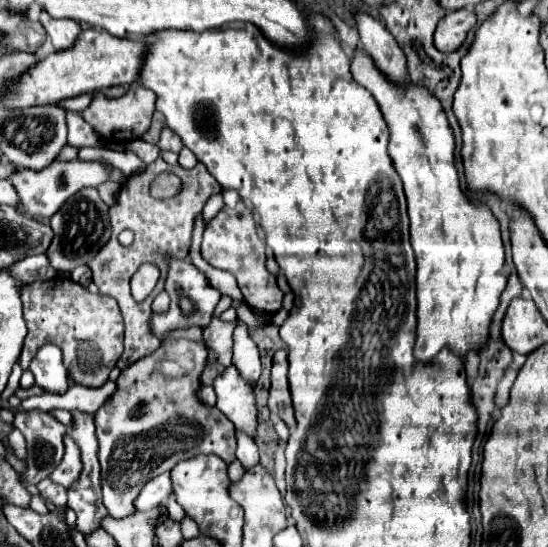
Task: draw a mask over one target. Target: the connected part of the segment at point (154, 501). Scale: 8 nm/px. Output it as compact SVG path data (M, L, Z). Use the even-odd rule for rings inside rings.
M163 473L145 485L143 493L139 493L137 497L137 507L141 507L141 511L143 509L147 511L149 507L159 507L161 503L165 503L169 493L171 493L171 477L169 473Z

